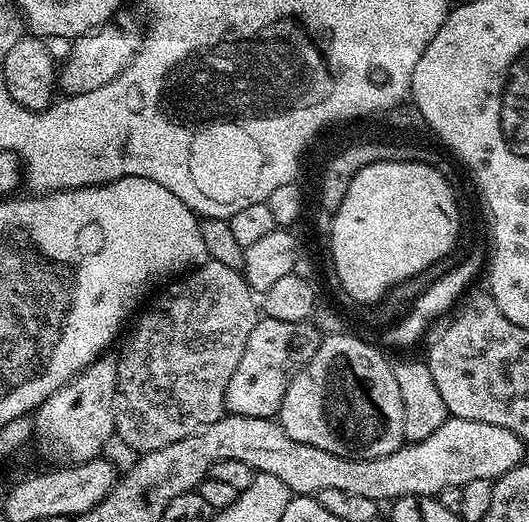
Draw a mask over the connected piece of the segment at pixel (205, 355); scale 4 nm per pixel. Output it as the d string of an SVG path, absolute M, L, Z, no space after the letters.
M213 259L181 275L164 290L152 305L149 303L135 317L136 325L134 320L132 333L130 328L128 341L118 352L116 361L115 435L118 440L120 436L121 442L133 448L136 454L162 450L162 446L170 446L170 442L182 442L182 438L210 426L210 422L218 422L218 418L226 415L226 386L230 386L230 374L238 370L238 361L242 359L246 342L258 319L257 297L243 275Z

